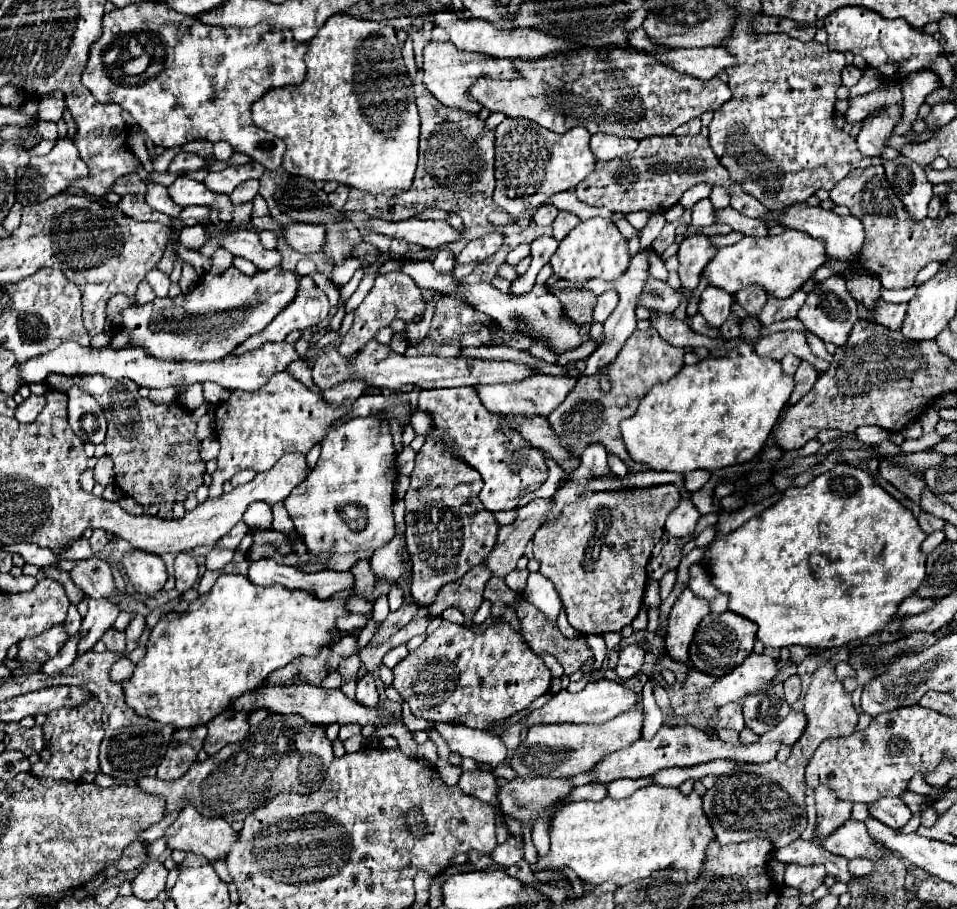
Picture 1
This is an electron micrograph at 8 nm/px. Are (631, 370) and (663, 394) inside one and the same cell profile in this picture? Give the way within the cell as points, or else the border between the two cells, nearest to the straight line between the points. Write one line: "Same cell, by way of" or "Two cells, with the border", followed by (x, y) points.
Two cells, with the border (646, 470), (640, 463), (635, 463), (627, 453), (620, 424), (625, 419), (635, 415), (641, 399), (655, 385), (668, 383), (679, 373), (684, 365)

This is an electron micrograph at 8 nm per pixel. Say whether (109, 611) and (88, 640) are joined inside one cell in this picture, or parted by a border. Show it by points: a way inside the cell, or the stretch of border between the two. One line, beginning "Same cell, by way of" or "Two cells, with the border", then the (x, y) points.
Same cell, by way of (97, 625)

